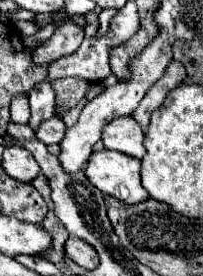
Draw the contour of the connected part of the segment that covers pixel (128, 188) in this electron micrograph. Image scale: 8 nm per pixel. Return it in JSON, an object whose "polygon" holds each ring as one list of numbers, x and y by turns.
{"polygon":[[114,150,94,152,84,168,90,182,104,194,126,204,138,204,150,198,142,186,140,160]]}

